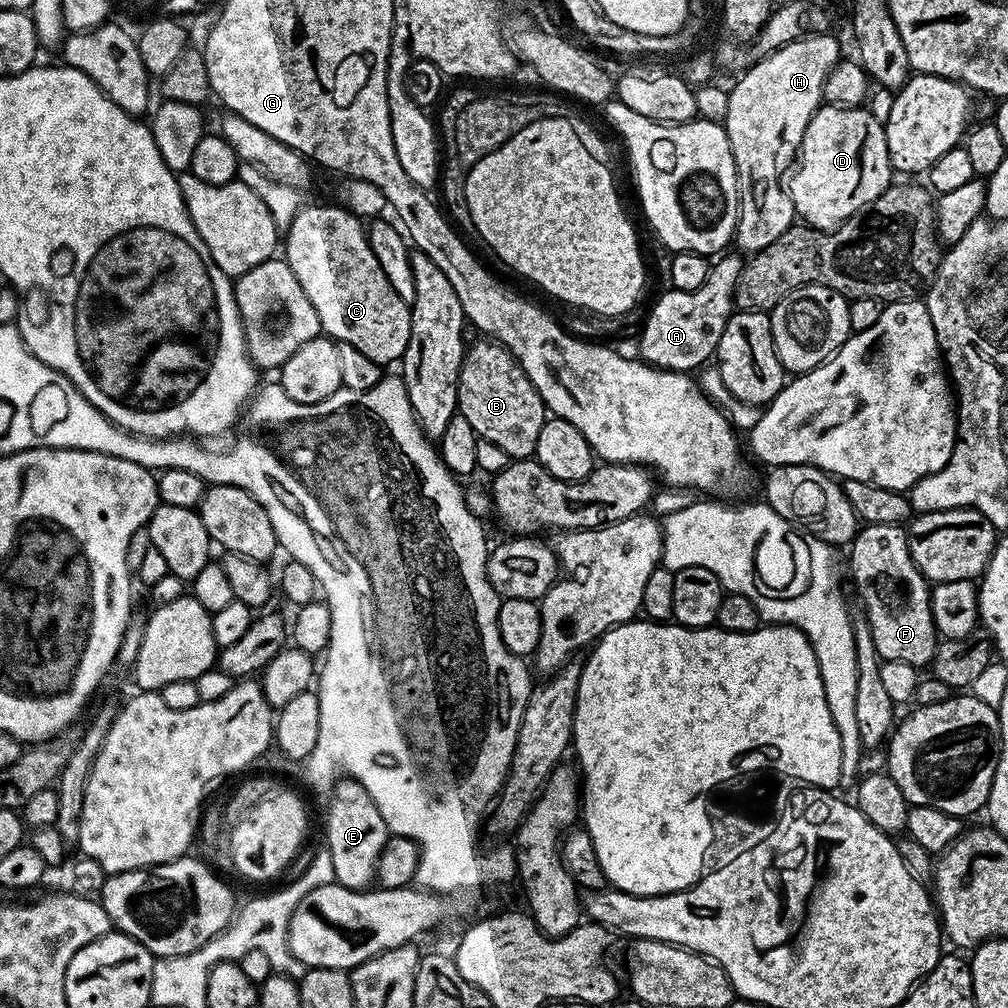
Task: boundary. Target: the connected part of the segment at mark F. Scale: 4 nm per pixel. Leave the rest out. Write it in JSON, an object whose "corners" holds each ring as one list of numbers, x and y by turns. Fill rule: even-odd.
{"corners":[[864,524,850,544,852,580,860,595,862,615,869,622,870,634,881,661,906,662,920,670,931,665,938,633,932,617,929,581,918,570,908,549,908,534,901,525]]}

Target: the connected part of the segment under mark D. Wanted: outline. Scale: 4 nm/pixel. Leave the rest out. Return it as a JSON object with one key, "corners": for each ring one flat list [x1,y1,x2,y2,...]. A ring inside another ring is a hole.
{"corners":[[821,106,810,118,810,126,806,126,806,134,798,149,798,163,791,176,790,195,796,207,797,217,810,228,818,228,821,232,832,231,842,221,849,220,858,210,874,202,874,198,881,196,893,183,894,169,886,146,883,123,873,118,871,111,864,106,859,108]]}

